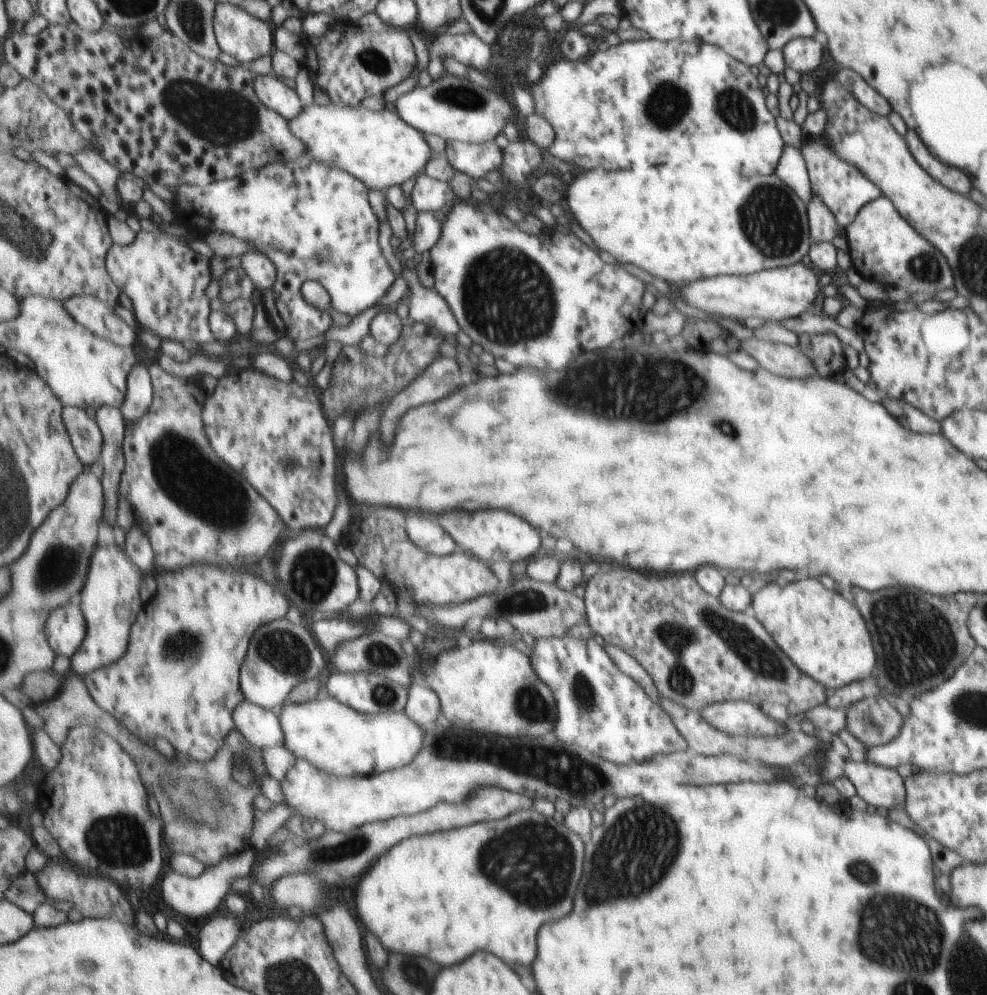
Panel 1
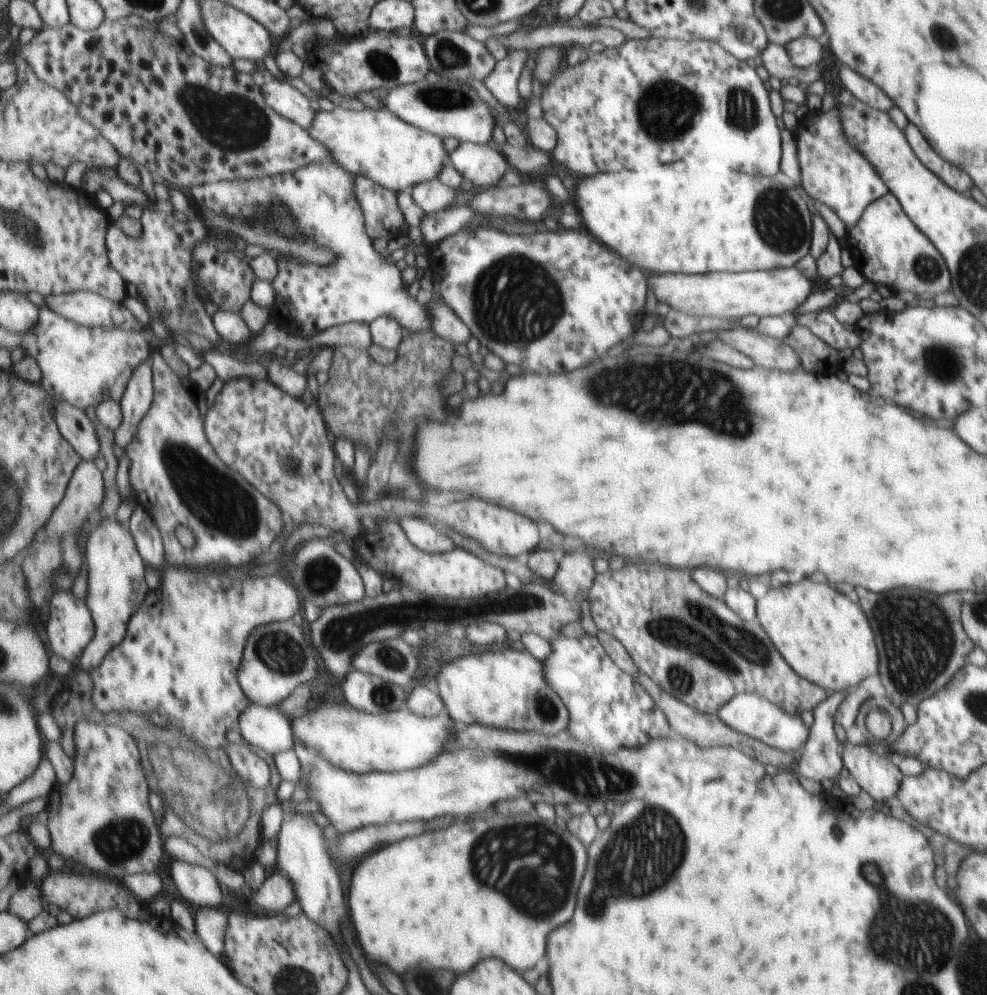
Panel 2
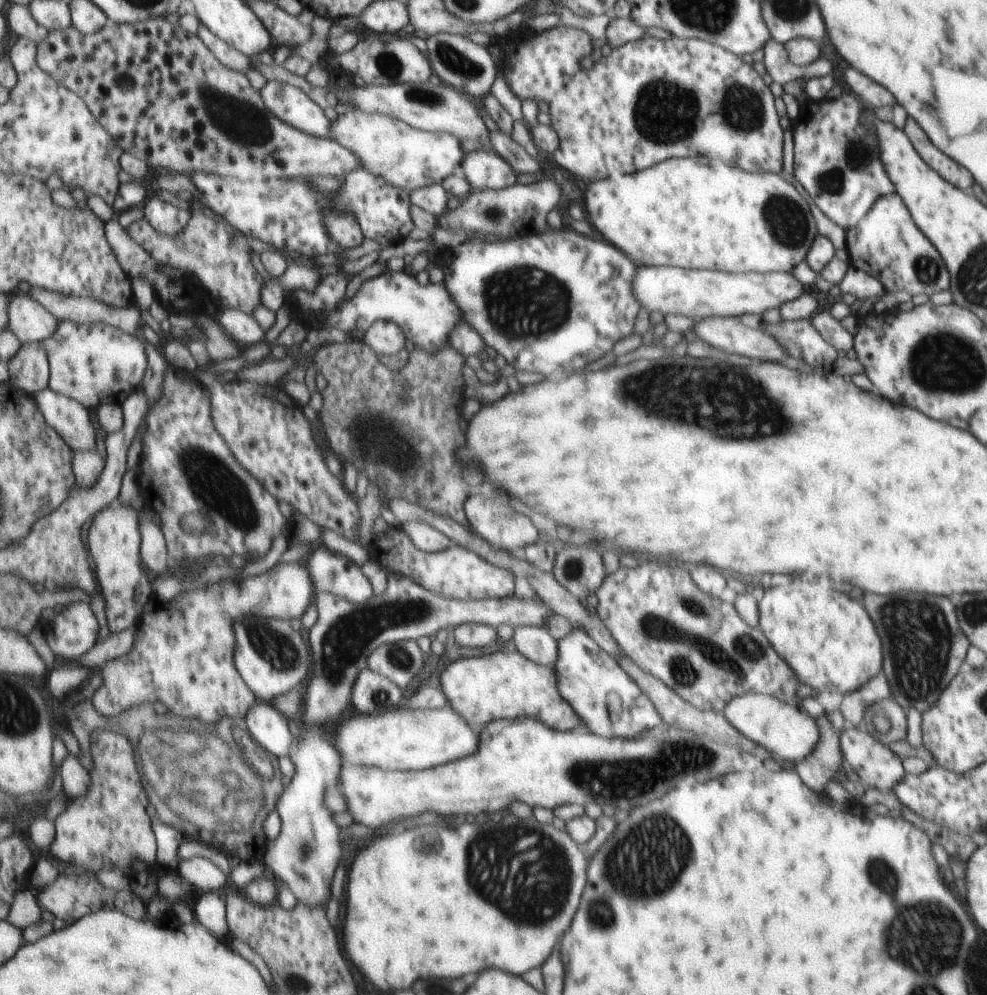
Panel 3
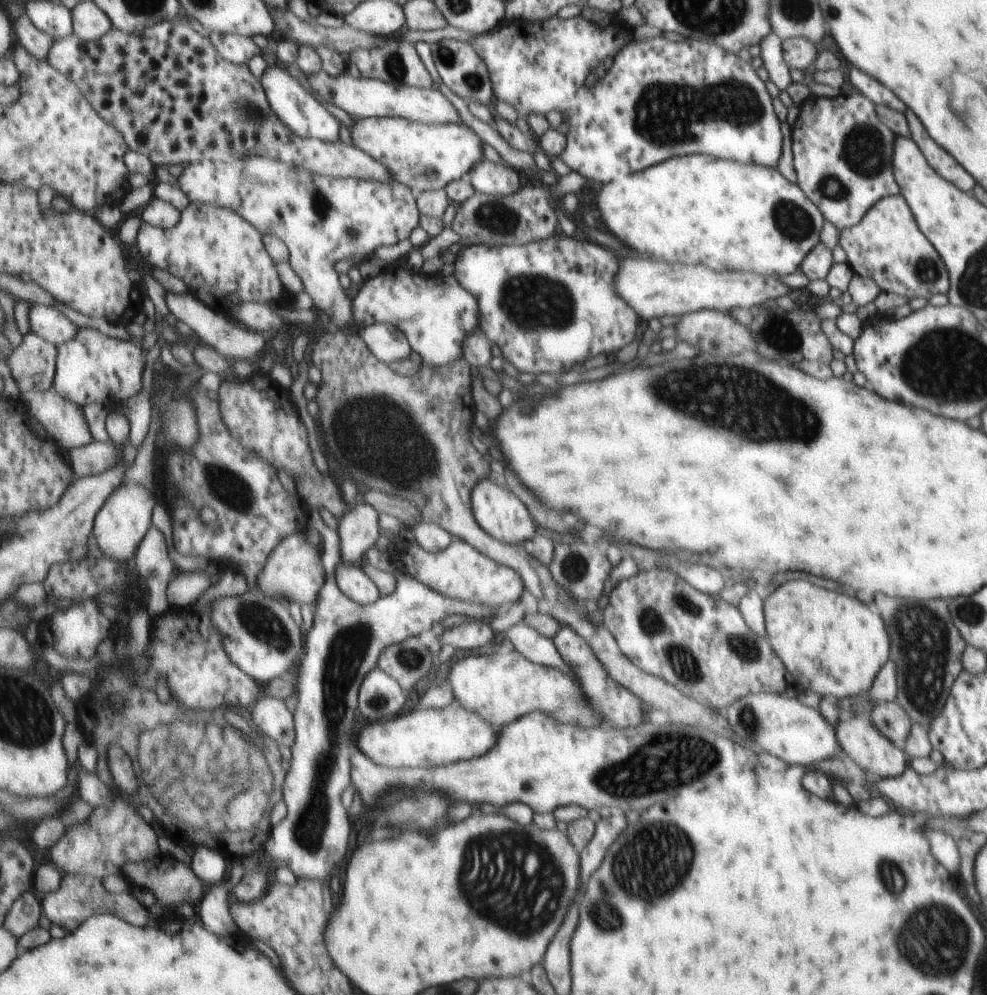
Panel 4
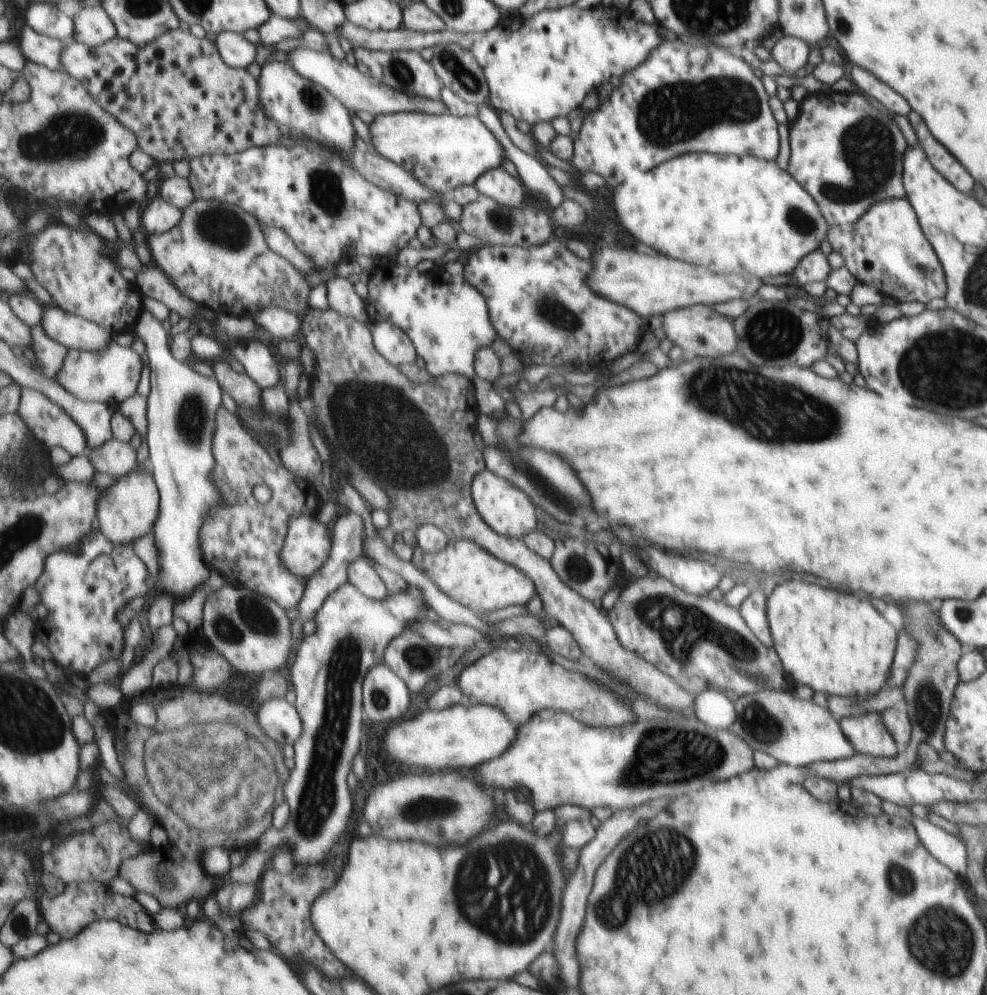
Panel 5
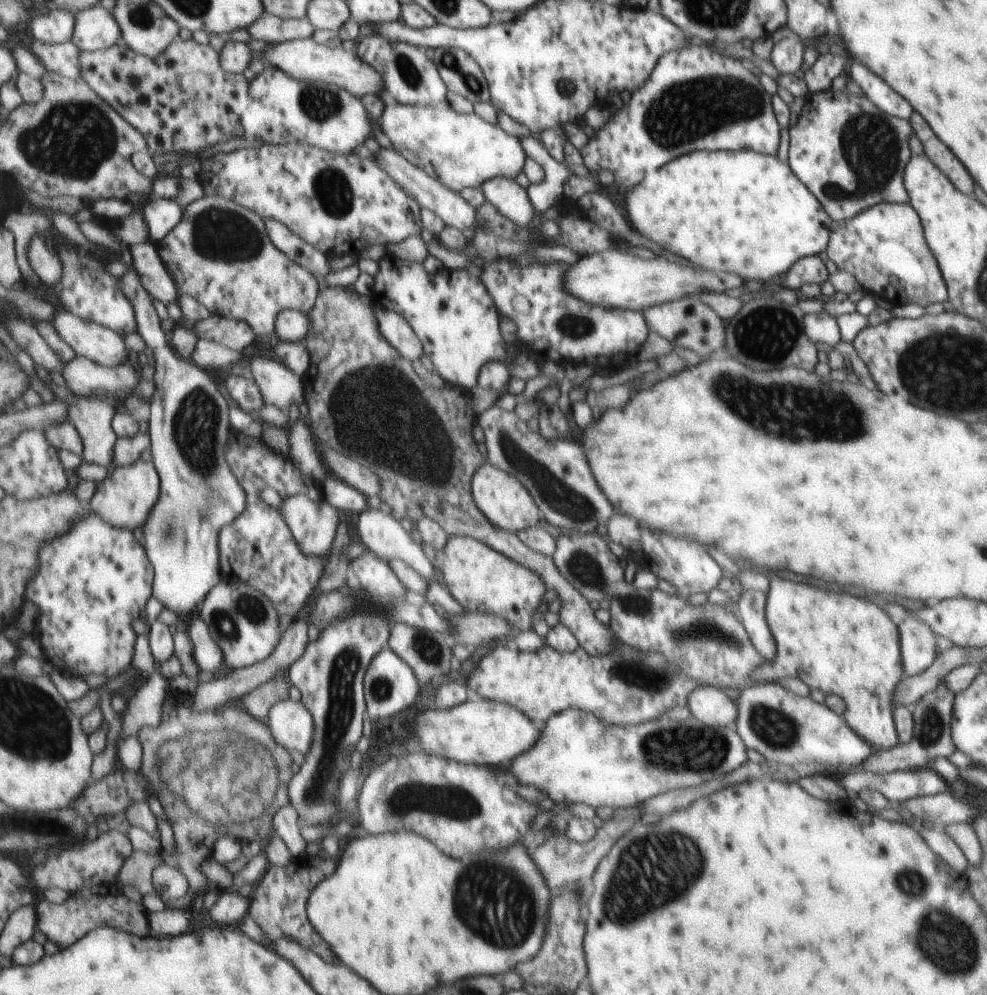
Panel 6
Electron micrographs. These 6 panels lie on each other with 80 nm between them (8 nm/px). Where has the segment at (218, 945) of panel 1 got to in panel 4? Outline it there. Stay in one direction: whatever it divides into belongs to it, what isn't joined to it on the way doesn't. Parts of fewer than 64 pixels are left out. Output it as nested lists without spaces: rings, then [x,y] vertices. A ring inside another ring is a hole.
[[[225,884],[209,888],[209,892],[201,900],[199,914],[205,928],[213,934],[229,936],[237,930],[237,924],[235,920],[231,920],[231,914],[229,914],[229,900],[227,900]]]

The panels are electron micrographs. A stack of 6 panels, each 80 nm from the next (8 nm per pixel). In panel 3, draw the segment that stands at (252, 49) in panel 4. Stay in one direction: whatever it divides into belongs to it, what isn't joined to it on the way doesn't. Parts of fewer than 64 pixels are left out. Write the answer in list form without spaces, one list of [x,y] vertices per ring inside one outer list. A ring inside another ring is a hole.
[[[200,24],[197,35],[203,41],[209,51],[226,67],[245,72],[251,66],[251,60],[257,60],[256,57],[248,57],[234,49],[231,45],[220,39],[215,33],[212,33],[205,25]]]

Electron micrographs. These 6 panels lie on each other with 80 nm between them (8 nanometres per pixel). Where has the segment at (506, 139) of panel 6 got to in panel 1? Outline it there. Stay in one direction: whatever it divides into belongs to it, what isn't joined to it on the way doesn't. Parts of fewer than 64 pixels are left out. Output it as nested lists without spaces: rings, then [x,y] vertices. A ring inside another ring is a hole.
[[[315,102],[305,105],[288,124],[306,145],[307,158],[349,171],[370,191],[387,190],[409,178],[417,179],[434,158],[431,146],[419,134],[420,130],[385,108],[373,111],[360,106]]]

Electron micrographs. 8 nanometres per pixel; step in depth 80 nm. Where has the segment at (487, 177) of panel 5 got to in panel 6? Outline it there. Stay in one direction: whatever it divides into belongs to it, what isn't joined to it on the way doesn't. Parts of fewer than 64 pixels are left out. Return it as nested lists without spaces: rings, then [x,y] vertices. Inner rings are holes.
[[[495,177],[486,180],[481,187],[486,200],[493,203],[502,215],[522,227],[531,224],[535,207],[528,195],[528,189],[523,188],[517,180],[511,177]]]

